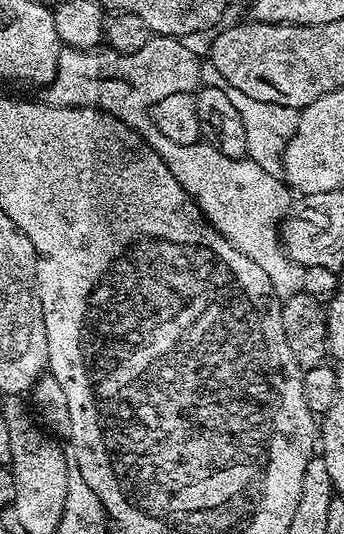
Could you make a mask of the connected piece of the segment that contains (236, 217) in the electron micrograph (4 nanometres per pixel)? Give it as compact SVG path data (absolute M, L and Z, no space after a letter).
M157 35L146 49L133 53L119 53L112 49L98 55L84 55L83 52L64 48L62 55L59 56L57 79L44 96L44 105L48 109L60 111L98 108L122 125L128 126L145 143L174 183L190 196L198 214L205 221L205 226L213 234L213 238L219 240L219 244L223 244L223 248L227 248L231 256L239 256L239 260L243 260L247 268L252 268L257 275L263 276L263 280L267 280L267 288L271 288L271 300L277 305L278 311L300 305L302 303L301 278L290 273L281 264L273 246L275 227L291 206L281 182L270 171L259 168L259 164L251 164L249 158L225 156L223 152L216 151L211 145L200 140L188 146L172 143L163 136L155 124L151 124L148 117L149 108L157 101L173 95L190 95L203 81L201 64L196 54L187 46L190 45L182 39Z

